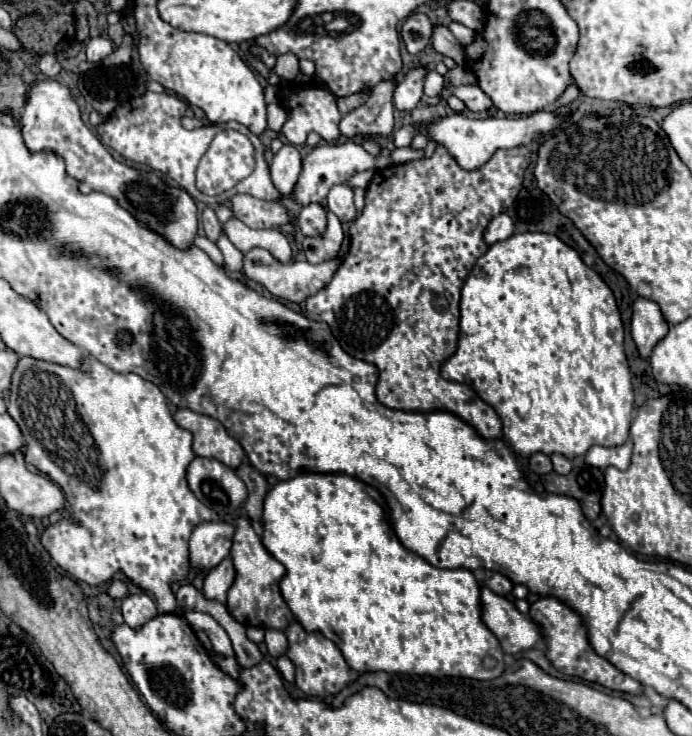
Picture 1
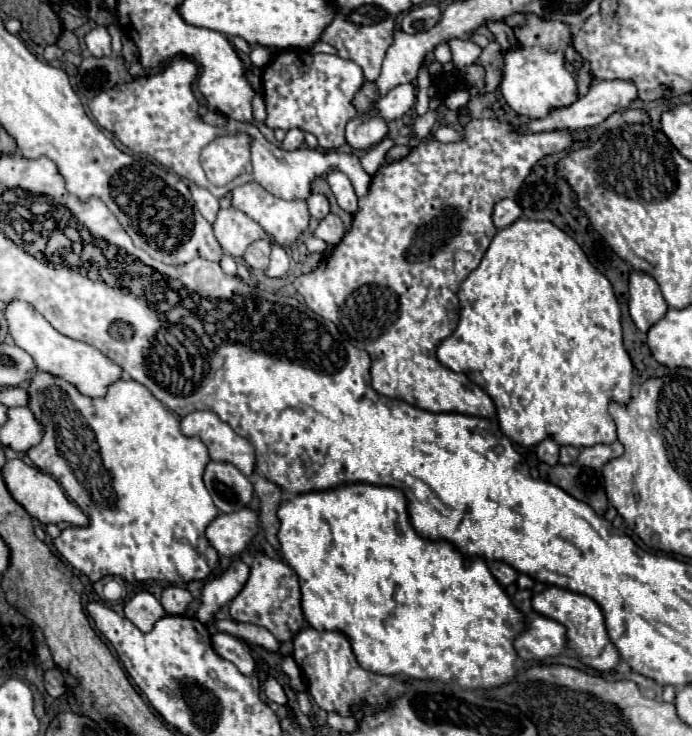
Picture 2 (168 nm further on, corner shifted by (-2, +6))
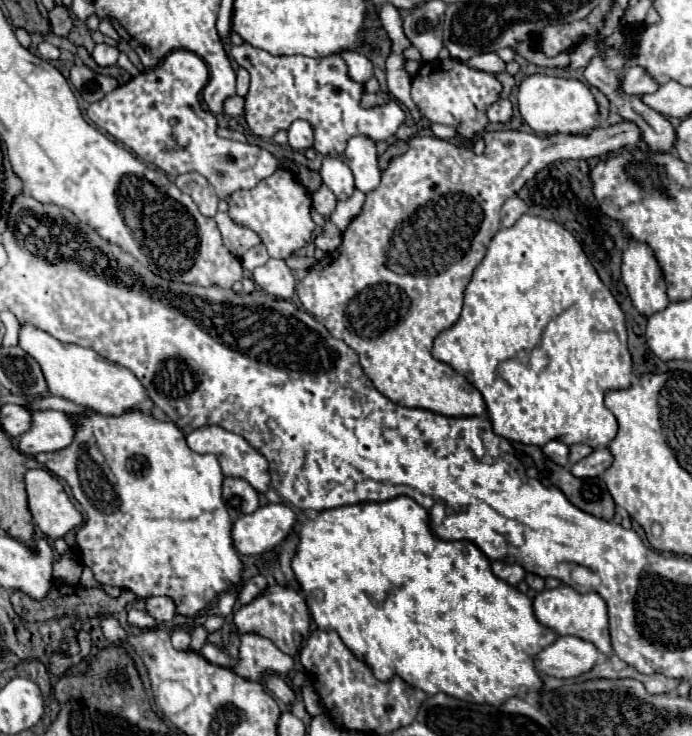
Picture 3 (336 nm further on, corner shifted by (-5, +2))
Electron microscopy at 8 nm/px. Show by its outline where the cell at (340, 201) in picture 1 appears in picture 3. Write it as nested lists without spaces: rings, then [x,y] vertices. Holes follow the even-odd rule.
[[[324,157],[320,175],[322,175],[322,181],[332,189],[332,193],[338,199],[348,199],[354,193],[354,177],[342,159]]]

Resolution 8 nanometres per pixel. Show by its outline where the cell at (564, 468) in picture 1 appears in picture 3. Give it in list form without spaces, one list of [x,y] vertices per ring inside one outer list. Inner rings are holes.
[[[580,443],[580,445],[572,445],[570,447],[570,463],[576,463],[576,461],[580,461],[580,459],[584,459],[586,455],[590,455],[594,449],[590,447],[590,445],[584,445],[584,443]]]

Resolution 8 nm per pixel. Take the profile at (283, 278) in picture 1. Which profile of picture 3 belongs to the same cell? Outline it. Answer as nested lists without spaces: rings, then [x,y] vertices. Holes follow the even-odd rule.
[[[258,243],[258,245],[254,245],[252,249],[248,249],[248,251],[240,257],[240,263],[242,263],[244,269],[252,271],[252,269],[256,269],[258,265],[264,265],[268,259],[270,259],[270,255],[266,253],[266,247],[264,247],[262,243]]]

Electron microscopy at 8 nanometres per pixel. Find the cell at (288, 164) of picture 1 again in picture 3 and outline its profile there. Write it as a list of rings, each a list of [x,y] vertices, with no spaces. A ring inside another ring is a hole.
[[[298,119],[288,129],[288,145],[292,149],[308,149],[314,143],[314,131],[312,125],[304,119]]]

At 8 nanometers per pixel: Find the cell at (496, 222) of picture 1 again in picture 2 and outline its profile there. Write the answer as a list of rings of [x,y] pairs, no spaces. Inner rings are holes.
[[[503,199],[495,205],[495,211],[493,211],[493,223],[497,229],[503,229],[507,225],[511,225],[513,221],[517,221],[521,215],[521,209],[519,205],[513,201],[513,199]]]

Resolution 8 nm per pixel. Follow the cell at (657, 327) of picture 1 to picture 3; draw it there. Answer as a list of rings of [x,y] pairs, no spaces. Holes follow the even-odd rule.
[[[628,237],[628,247],[622,255],[622,281],[634,307],[646,317],[670,303],[662,269],[648,243]]]

